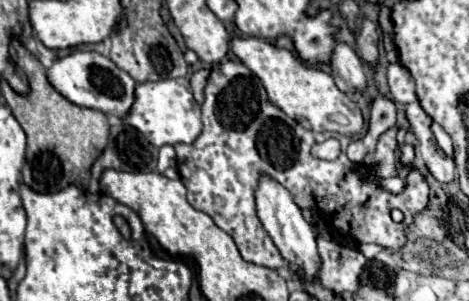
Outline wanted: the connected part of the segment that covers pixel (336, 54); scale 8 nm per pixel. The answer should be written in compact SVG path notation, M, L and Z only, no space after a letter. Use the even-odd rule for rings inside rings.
M340 41L334 43L334 51L330 55L330 69L332 69L332 77L336 85L342 91L354 93L354 91L366 89L366 77L362 71L362 63L350 45L340 43Z

